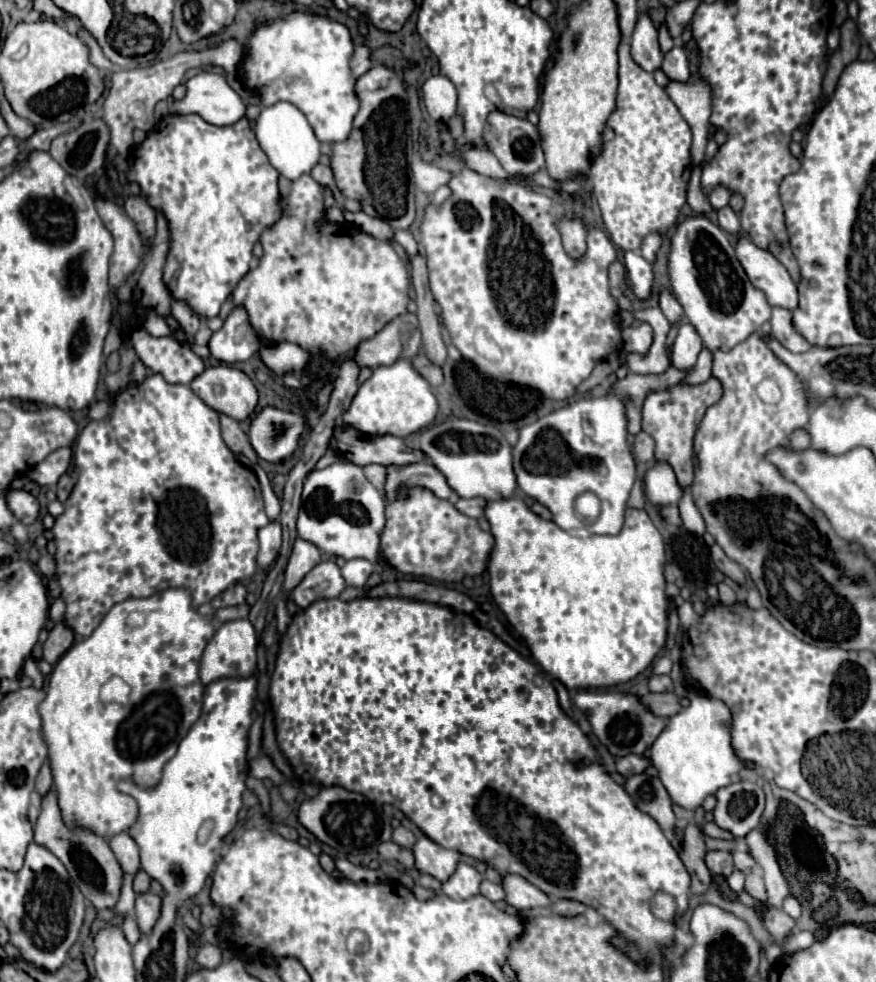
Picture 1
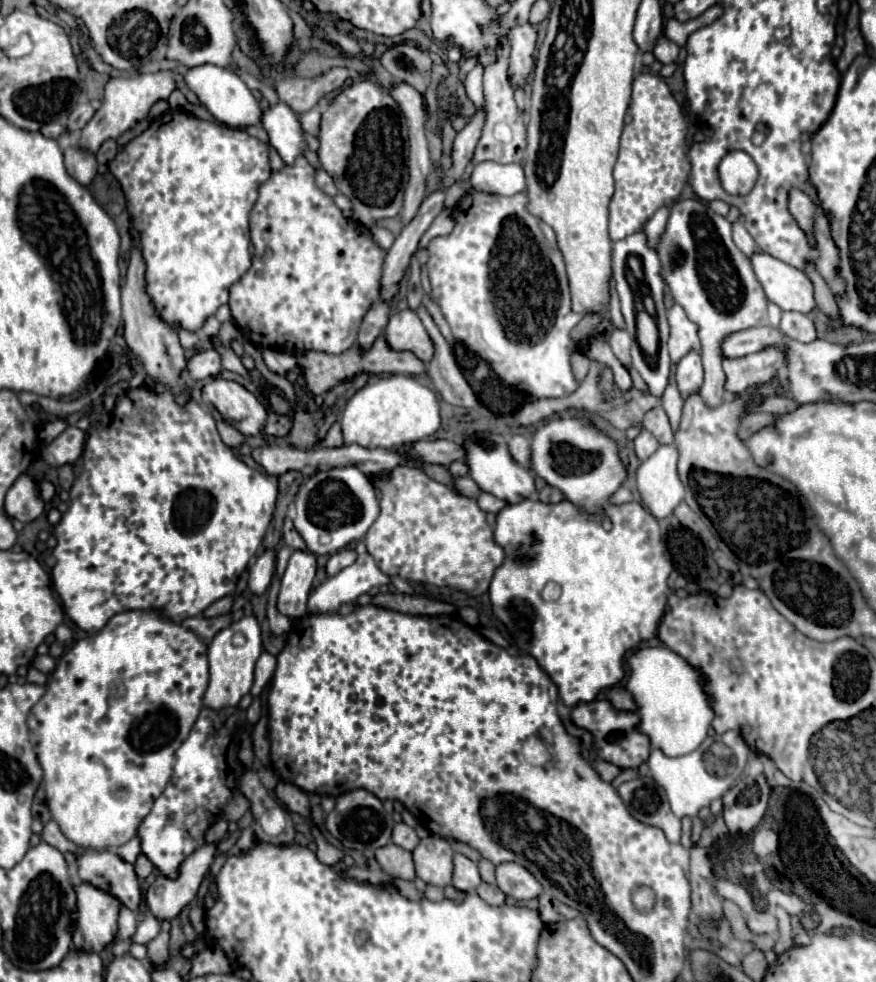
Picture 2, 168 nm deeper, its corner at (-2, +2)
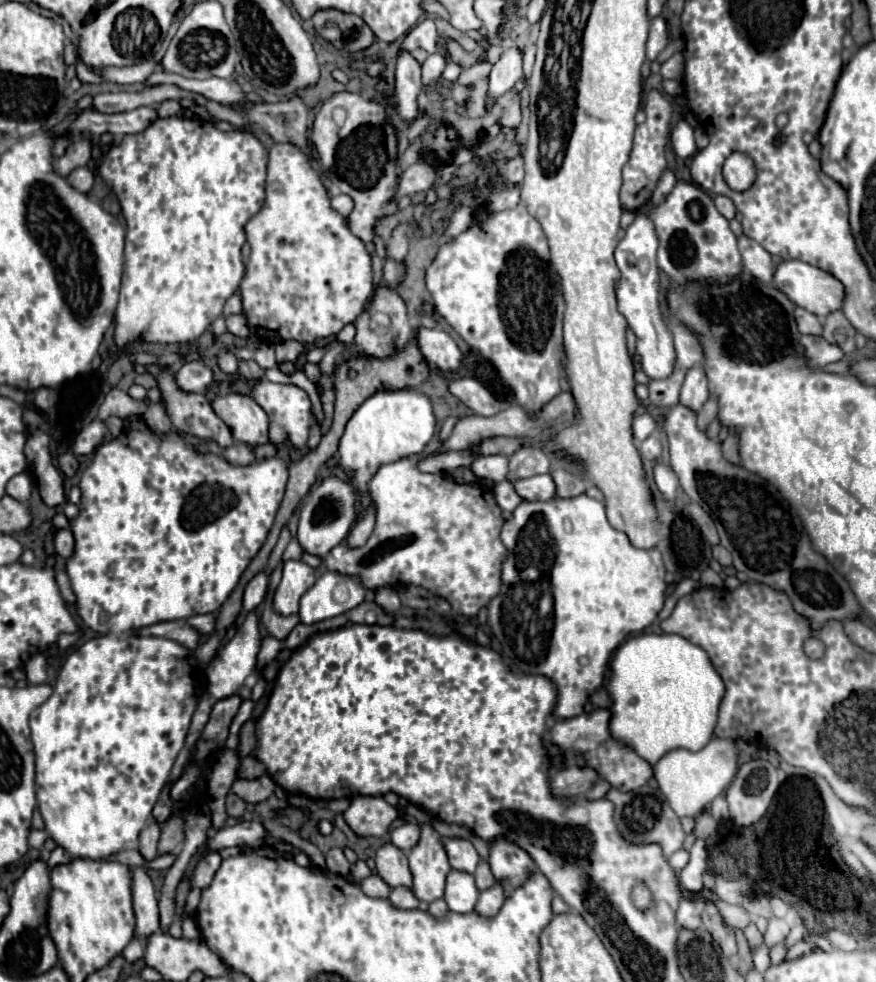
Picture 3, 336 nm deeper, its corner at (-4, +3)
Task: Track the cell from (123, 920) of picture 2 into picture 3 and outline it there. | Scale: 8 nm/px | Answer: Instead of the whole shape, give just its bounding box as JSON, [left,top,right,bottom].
[122,938,146,966]

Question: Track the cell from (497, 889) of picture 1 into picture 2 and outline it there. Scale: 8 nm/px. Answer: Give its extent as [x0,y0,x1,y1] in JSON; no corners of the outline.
[478,883,506,905]

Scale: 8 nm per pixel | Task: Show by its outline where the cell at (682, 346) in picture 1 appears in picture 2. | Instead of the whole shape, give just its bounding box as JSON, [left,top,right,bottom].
[676,351,702,397]

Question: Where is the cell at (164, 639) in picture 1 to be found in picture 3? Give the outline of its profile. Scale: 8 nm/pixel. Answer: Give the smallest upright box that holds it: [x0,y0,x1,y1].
[30,634,204,860]

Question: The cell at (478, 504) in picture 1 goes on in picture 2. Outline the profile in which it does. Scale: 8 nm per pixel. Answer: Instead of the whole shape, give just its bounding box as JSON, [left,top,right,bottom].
[476,493,506,513]

